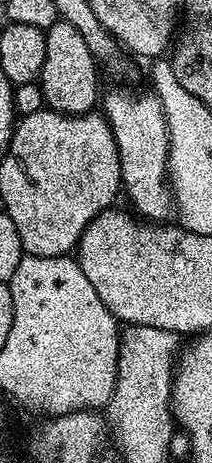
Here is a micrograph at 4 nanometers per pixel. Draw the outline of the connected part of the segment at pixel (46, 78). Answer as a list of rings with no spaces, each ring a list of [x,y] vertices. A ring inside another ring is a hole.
[[[59,20],[54,27],[46,30],[45,63],[38,82],[43,87],[43,99],[48,109],[56,109],[59,113],[90,113],[100,104],[101,88],[99,89],[99,69],[89,43],[85,43],[85,35],[73,23]]]

